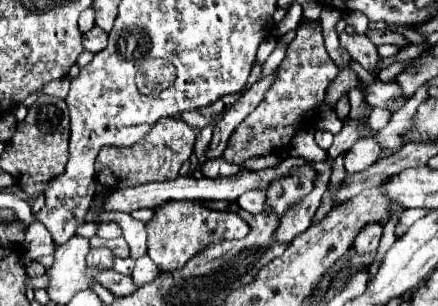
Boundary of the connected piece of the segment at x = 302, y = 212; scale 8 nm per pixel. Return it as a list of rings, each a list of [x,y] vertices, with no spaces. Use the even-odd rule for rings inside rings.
[[[319,162],[319,164],[313,164],[313,168],[319,170],[321,176],[319,176],[319,180],[315,182],[313,192],[303,200],[303,208],[301,208],[301,206],[295,206],[295,208],[291,208],[289,212],[285,212],[285,216],[281,218],[281,224],[279,224],[277,232],[275,232],[275,240],[277,240],[279,244],[291,242],[293,236],[305,232],[305,228],[309,228],[311,222],[313,222],[313,216],[315,216],[315,212],[317,212],[317,206],[319,206],[319,202],[321,202],[321,196],[323,196],[323,192],[327,190],[327,184],[329,184],[331,166]]]

